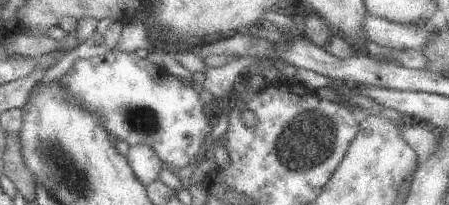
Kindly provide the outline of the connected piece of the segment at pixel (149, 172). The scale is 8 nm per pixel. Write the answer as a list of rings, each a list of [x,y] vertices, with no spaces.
[[[141,143],[130,146],[126,159],[136,179],[143,186],[157,180],[159,172],[164,168],[156,152],[151,150],[150,146],[142,145]]]

